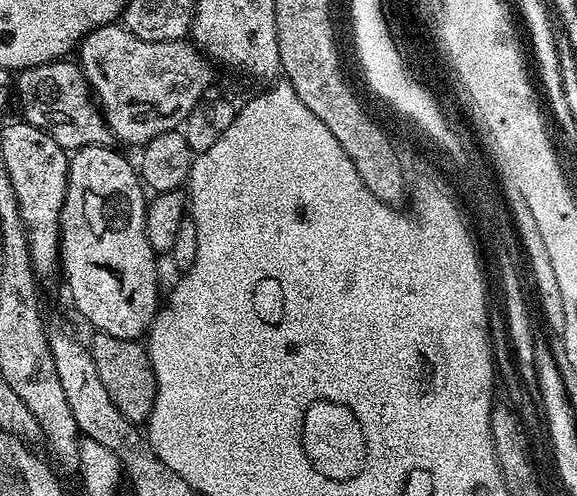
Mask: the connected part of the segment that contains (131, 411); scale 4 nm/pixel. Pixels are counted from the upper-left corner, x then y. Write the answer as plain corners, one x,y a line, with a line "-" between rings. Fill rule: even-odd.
98,332
92,336
87,341
88,352
95,363
95,371
99,371
103,387
107,387
107,395
111,395
111,403
115,403
119,415
123,415
133,425
144,426
155,407
157,394
157,380
148,348
137,339
119,339
115,335

